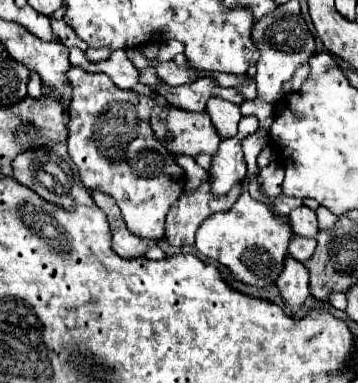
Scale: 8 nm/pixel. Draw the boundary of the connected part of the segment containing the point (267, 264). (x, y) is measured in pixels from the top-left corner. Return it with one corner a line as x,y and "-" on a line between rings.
256,130
256,134
250,134
242,140
244,160
248,164
248,176
242,180
242,194
230,210
218,212
206,218
206,222
202,222
196,234
196,248
204,256
228,266
234,272
236,280
258,286
258,288
268,288
278,278
278,274
284,268
284,256
288,250
288,242
292,238
290,226
280,224
274,218
274,214
268,210
268,206
250,198
250,192
248,192
250,180
254,180
260,170
256,164
256,158
268,142
270,140
264,130

